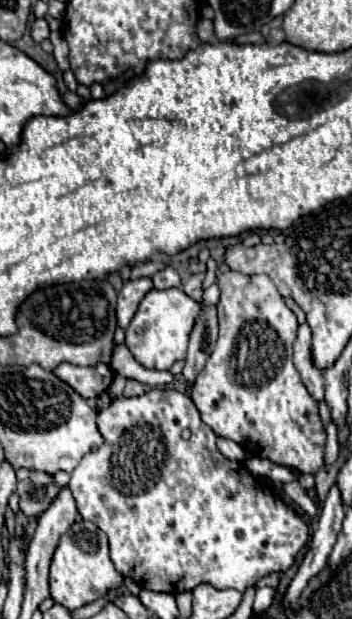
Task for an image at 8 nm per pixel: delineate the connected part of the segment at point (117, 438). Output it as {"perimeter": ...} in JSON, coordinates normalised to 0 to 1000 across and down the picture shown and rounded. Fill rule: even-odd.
{"perimeter":[[[432,627],[432,630],[409,633],[403,640],[375,640],[375,643],[341,640],[341,643],[318,646],[301,659],[278,662],[273,685],[278,685],[278,695],[284,695],[295,714],[278,727],[267,727],[261,733],[244,733],[227,743],[227,750],[199,766],[193,788],[205,792],[227,834],[239,840],[267,843],[290,859],[301,859],[307,876],[313,876],[313,905],[324,908],[324,918],[347,931],[375,934],[392,947],[403,947],[415,953],[438,953],[438,956],[494,960],[494,963],[511,956],[528,956],[528,953],[551,953],[568,943],[602,943],[614,953],[665,950],[676,956],[693,956],[705,947],[722,947],[750,931],[767,931],[778,924],[813,924],[830,914],[835,898],[852,892],[852,885],[881,872],[881,856],[875,856],[869,840],[830,817],[818,817],[795,805],[750,795],[744,785],[722,775],[722,769],[710,769],[710,763],[699,759],[693,750],[648,743],[619,730],[614,701],[602,698],[597,688],[585,688],[568,679],[568,669],[540,640],[528,640],[506,630],[455,630],[455,627]],[[517,695],[540,695],[545,704],[517,708]]]}

